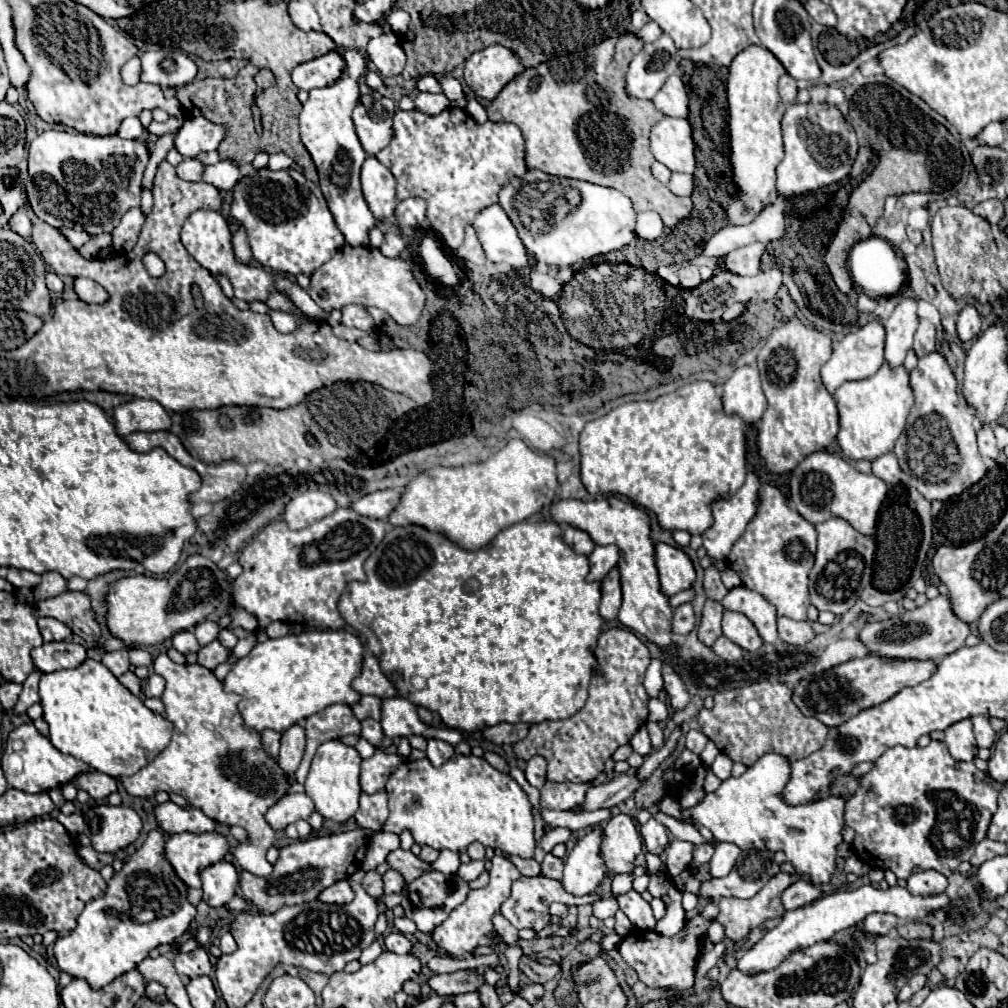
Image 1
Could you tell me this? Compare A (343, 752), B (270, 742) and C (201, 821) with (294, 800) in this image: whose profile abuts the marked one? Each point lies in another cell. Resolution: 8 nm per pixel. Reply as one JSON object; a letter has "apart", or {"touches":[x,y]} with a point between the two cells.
{"A":{"touches":[311,800]},"B":"apart","C":"apart"}

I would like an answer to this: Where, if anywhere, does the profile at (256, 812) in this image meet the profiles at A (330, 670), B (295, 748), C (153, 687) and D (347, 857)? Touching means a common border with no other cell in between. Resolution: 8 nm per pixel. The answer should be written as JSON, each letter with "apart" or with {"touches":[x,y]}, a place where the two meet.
{"A":{"touches":[238,709]},"B":{"touches":[281,770]},"C":{"touches":[163,679]},"D":{"touches":[255,874]}}

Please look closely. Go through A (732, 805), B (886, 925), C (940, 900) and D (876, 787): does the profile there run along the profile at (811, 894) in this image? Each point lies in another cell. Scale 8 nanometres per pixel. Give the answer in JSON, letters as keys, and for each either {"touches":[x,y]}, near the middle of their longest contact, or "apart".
{"A":{"touches":[815,884]},"B":"apart","C":{"touches":[807,904]},"D":"apart"}

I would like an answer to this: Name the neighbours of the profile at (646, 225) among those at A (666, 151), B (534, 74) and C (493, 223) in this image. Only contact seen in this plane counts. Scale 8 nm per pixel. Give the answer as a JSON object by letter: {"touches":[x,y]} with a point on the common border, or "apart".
{"A":"apart","B":{"touches":[657,213]},"C":"apart"}

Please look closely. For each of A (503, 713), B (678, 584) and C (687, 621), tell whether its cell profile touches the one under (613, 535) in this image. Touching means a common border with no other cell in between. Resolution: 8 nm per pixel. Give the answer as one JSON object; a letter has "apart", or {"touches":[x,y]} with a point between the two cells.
{"A":{"touches":[548,519]},"B":{"touches":[657,573]},"C":{"touches":[670,624]}}

